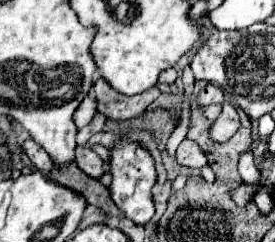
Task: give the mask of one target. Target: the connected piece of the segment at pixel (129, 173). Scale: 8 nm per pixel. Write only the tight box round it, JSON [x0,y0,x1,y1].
[108,140,156,224]

